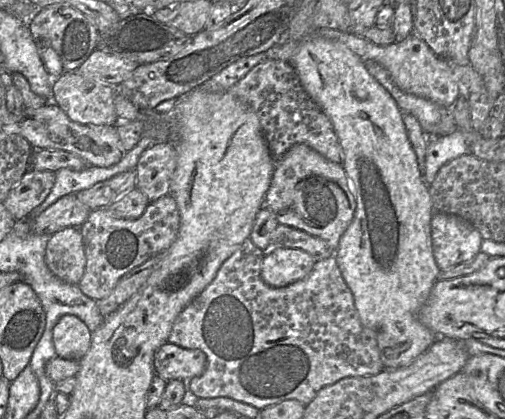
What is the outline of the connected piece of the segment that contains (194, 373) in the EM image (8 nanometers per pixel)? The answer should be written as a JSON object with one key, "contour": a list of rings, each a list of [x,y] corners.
{"contour":[[[166,343],[156,351],[153,365],[155,374],[166,382],[183,380],[187,383],[204,372],[207,357],[199,349],[185,349]]]}

